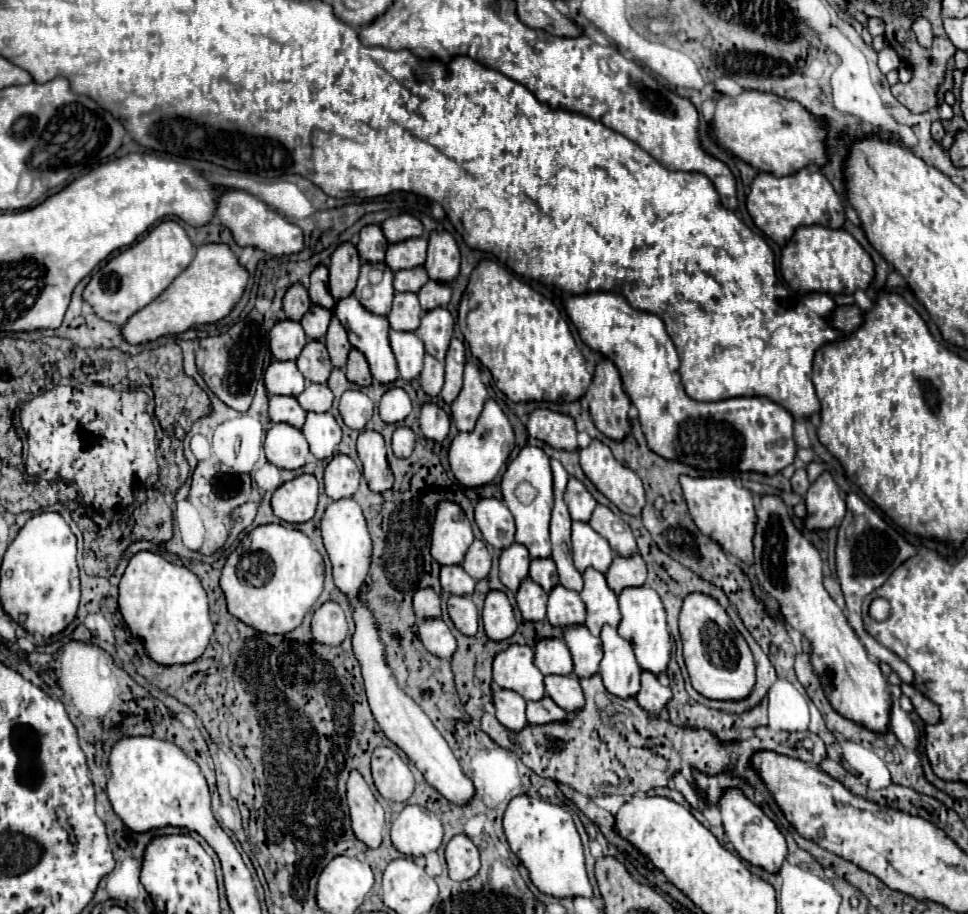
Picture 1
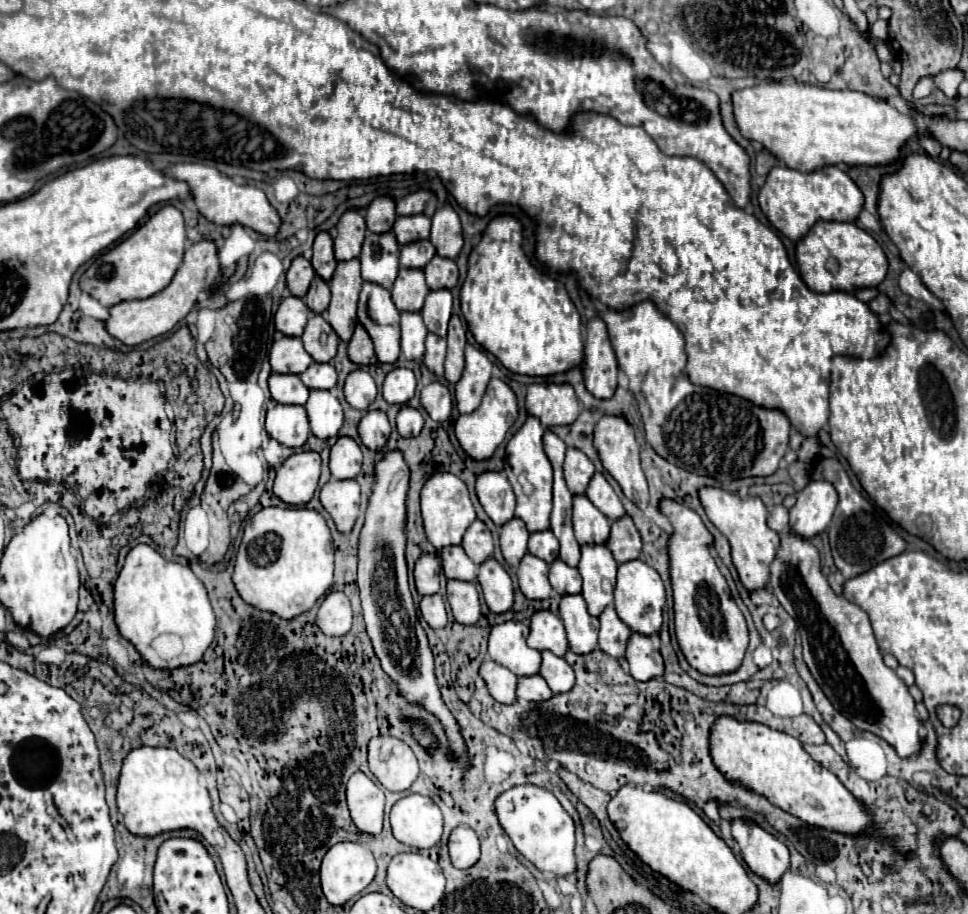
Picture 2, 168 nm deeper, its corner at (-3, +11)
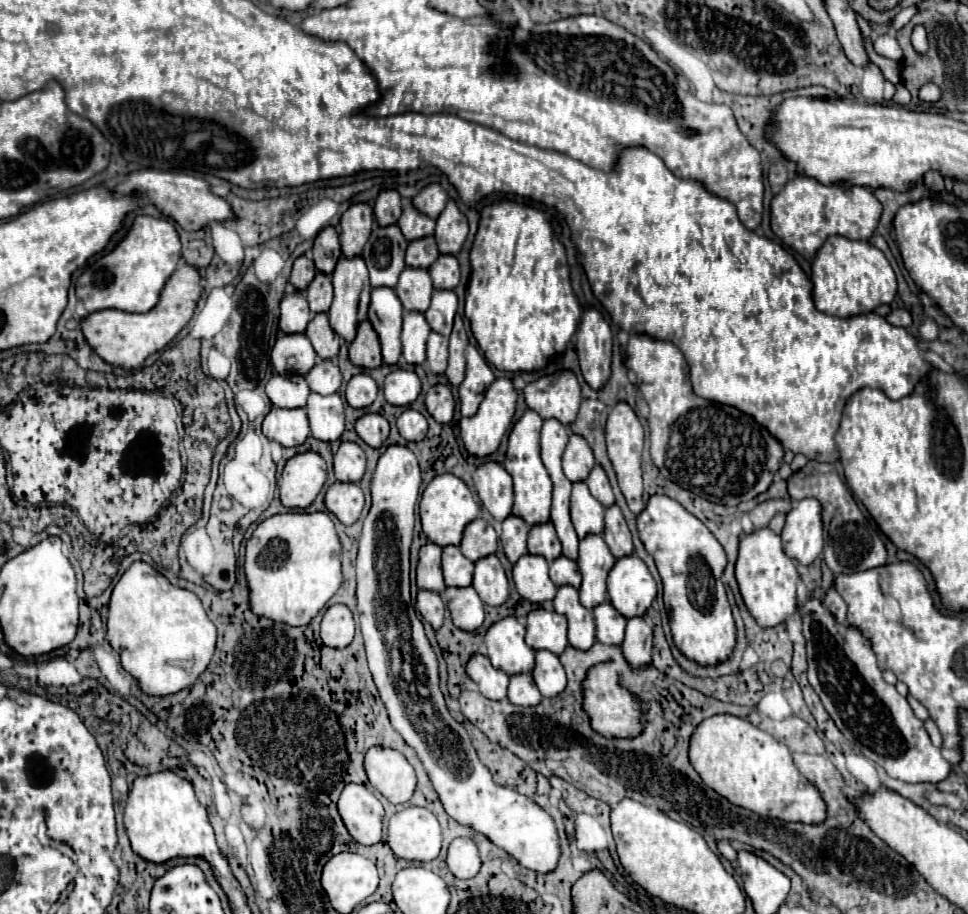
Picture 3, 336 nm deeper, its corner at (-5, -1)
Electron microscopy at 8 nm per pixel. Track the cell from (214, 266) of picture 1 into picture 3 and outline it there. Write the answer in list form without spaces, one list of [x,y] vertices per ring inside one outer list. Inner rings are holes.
[[[181,263],[165,283],[159,303],[151,311],[137,315],[137,313],[127,313],[119,309],[103,309],[83,317],[81,331],[85,335],[85,341],[109,365],[115,365],[121,369],[139,367],[149,355],[161,351],[167,343],[171,343],[175,335],[191,321],[197,299],[201,297],[199,279],[201,277],[197,273],[197,267],[189,263]]]

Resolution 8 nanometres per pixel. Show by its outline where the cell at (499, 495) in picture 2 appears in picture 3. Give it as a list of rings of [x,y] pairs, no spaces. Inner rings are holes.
[[[487,461],[479,465],[473,473],[473,483],[483,507],[493,519],[503,521],[511,515],[513,483],[501,463]]]

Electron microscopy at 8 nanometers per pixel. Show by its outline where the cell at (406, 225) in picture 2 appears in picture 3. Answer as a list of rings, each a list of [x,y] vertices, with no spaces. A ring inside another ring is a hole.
[[[407,203],[403,207],[403,215],[399,217],[397,225],[401,227],[403,235],[407,237],[407,241],[415,241],[415,239],[421,239],[421,237],[427,237],[427,235],[433,235],[433,229],[435,229],[435,219],[419,213],[415,209],[413,203]]]

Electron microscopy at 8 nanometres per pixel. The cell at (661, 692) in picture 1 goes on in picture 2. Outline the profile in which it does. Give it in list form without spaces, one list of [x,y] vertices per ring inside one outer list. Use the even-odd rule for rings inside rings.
[[[633,633],[627,645],[627,667],[637,681],[651,681],[651,677],[663,677],[665,665],[661,653],[653,649],[651,639]]]

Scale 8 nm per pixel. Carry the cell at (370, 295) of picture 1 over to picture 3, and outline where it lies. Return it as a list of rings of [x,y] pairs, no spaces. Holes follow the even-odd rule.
[[[377,225],[363,249],[363,259],[371,275],[371,287],[395,287],[399,273],[405,269],[407,241],[399,225]]]

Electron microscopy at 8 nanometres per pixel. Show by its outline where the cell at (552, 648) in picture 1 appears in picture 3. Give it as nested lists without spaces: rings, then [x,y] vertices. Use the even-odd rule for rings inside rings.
[[[533,609],[527,615],[525,643],[533,649],[547,649],[561,655],[567,647],[567,621],[563,615],[551,609]]]

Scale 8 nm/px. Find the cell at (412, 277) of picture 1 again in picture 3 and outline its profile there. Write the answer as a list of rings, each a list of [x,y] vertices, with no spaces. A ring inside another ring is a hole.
[[[423,237],[417,241],[411,241],[407,247],[407,255],[405,255],[405,263],[409,267],[421,267],[421,269],[429,269],[431,263],[439,257],[439,249],[435,243],[435,237]]]

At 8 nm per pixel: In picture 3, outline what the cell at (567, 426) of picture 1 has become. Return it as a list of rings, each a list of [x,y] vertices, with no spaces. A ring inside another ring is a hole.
[[[557,371],[531,381],[523,389],[527,407],[537,411],[543,419],[557,419],[571,425],[581,405],[581,385],[573,371]]]

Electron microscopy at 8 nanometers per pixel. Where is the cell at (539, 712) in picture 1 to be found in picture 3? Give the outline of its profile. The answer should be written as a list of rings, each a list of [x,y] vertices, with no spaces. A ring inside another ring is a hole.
[[[517,673],[509,679],[509,689],[507,689],[507,699],[513,705],[537,705],[541,701],[539,689],[533,685],[531,673]]]

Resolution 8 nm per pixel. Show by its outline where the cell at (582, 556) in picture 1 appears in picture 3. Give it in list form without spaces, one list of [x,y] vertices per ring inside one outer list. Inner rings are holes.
[[[577,481],[571,493],[571,521],[579,539],[583,539],[587,533],[603,531],[603,511],[605,507],[589,493],[585,481]]]

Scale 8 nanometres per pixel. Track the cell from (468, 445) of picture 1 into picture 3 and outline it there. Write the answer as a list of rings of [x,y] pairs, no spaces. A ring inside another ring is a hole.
[[[495,379],[493,385],[489,385],[489,389],[485,391],[485,399],[481,401],[479,405],[479,411],[473,415],[473,417],[463,417],[459,427],[461,427],[461,439],[465,443],[465,449],[471,453],[471,455],[477,455],[477,457],[485,457],[489,453],[493,453],[499,443],[501,443],[501,437],[505,435],[511,419],[513,419],[513,413],[515,413],[515,401],[517,401],[517,391],[513,389],[513,383],[511,379]]]

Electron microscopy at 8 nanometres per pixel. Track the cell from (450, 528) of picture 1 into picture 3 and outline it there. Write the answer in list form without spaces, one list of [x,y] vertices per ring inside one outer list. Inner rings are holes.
[[[443,473],[443,475],[433,477],[433,481],[425,487],[421,495],[421,503],[419,503],[419,515],[421,515],[423,531],[429,541],[441,547],[459,545],[465,525],[473,521],[475,517],[479,517],[479,505],[475,501],[475,495],[471,493],[471,489],[465,485],[463,479],[451,473]]]

